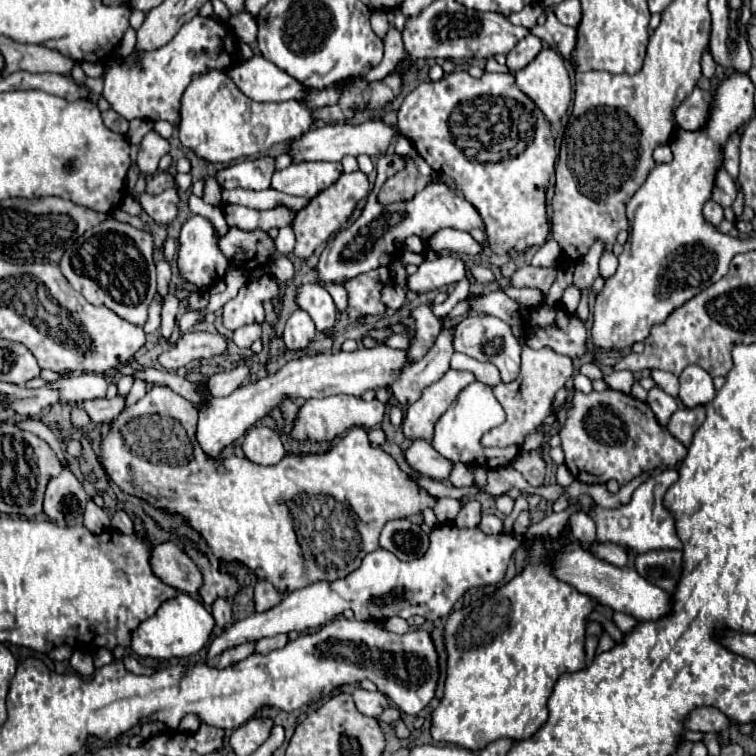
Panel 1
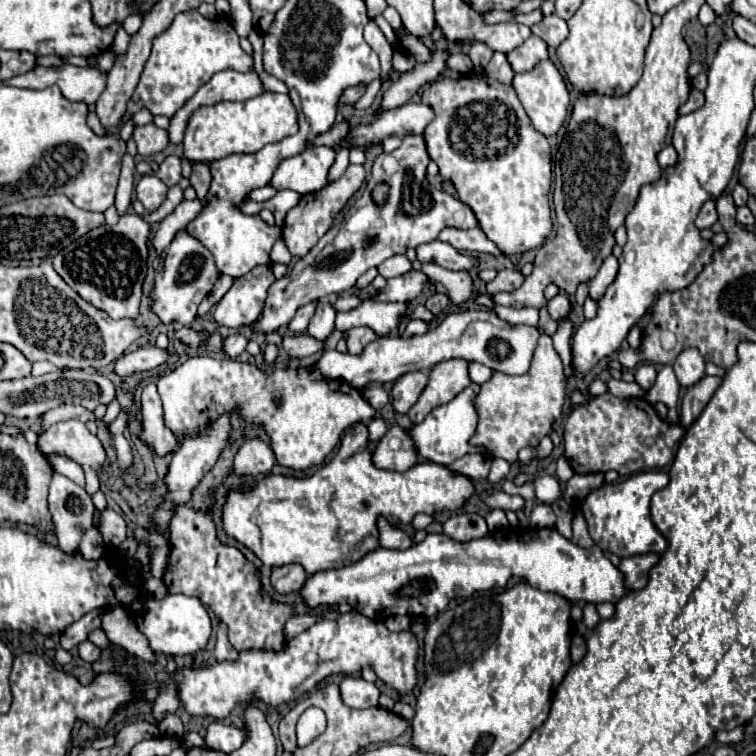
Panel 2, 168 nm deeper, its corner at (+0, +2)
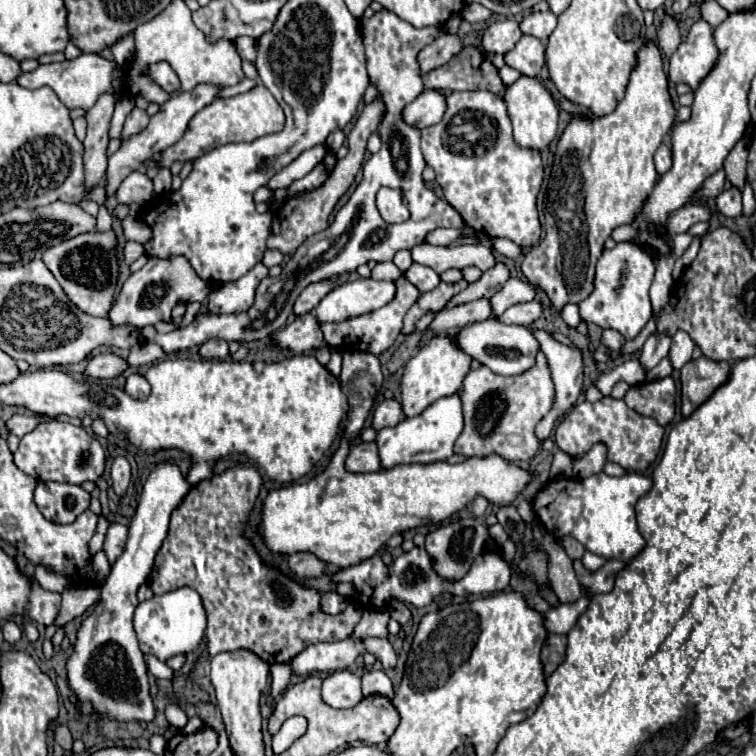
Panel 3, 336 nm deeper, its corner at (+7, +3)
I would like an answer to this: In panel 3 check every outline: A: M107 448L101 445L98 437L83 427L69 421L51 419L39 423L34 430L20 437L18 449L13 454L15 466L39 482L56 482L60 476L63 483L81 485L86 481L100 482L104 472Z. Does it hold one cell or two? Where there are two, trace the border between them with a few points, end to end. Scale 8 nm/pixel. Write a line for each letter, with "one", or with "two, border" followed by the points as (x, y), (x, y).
A: one

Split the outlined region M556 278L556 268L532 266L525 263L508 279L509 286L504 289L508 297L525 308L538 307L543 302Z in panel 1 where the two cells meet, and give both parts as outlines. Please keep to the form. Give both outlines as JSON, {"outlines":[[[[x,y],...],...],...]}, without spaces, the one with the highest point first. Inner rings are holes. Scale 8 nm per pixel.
{"outlines":[[[[525,263],[508,279],[510,287],[530,287],[540,289],[541,295],[546,295],[556,278],[556,268],[549,266],[532,266]]],[[[507,286],[504,292],[508,297],[519,303],[519,306],[525,308],[538,307],[543,302],[543,295],[541,295],[540,289],[530,287],[510,287]]]]}

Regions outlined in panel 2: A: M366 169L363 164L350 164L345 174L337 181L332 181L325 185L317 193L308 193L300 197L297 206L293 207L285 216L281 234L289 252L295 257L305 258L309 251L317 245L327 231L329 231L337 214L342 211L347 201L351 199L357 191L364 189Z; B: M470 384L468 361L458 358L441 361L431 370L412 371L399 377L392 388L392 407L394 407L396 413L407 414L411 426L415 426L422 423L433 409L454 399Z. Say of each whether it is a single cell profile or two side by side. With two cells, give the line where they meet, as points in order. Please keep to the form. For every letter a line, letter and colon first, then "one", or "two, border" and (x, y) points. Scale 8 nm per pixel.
A: one
B: two, border (428, 371), (428, 380), (407, 413)

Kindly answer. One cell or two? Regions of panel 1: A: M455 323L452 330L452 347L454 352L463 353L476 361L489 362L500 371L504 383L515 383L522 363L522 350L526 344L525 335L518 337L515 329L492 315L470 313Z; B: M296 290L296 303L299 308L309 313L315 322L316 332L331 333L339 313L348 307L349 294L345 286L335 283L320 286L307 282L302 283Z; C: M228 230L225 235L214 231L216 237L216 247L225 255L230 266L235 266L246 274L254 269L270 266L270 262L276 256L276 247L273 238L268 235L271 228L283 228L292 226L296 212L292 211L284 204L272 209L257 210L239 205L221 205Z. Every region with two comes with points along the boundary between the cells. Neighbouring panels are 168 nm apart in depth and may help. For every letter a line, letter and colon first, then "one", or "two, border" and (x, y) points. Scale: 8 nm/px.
A: one
B: two, border (326, 285), (326, 291), (339, 312)
C: two, border (228, 227), (236, 226), (245, 230), (260, 228), (267, 232)

